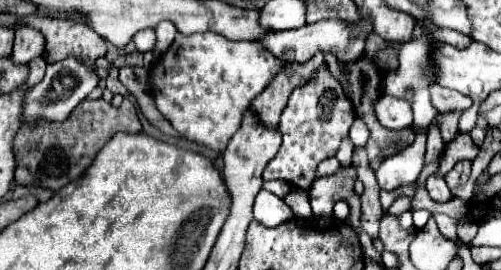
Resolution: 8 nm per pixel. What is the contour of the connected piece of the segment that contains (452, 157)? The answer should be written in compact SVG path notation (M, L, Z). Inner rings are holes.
M458 134L455 139L446 143L444 154L440 160L438 173L445 176L459 160L474 160L479 148L473 143L469 134Z

